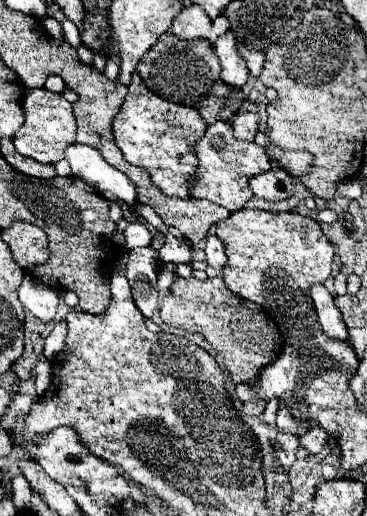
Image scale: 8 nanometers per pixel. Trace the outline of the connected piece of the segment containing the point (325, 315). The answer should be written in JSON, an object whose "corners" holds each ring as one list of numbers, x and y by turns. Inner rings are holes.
{"corners":[[312,285,310,297,314,301,314,307,318,313,318,323,322,325,322,331,332,339,348,341,348,331,346,331,342,313,336,307,334,297,328,293,328,289,324,285]]}

